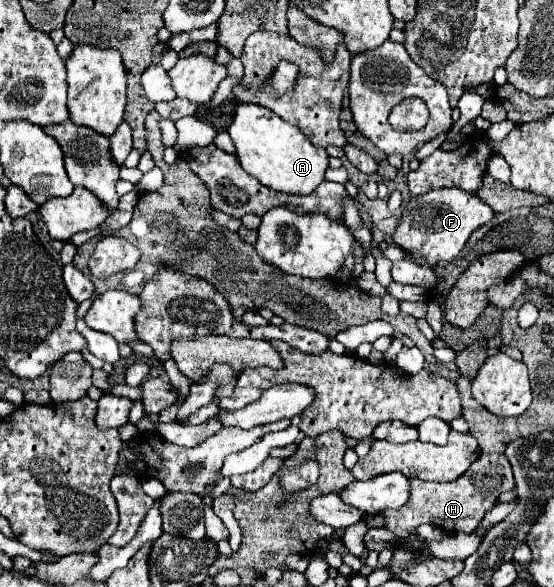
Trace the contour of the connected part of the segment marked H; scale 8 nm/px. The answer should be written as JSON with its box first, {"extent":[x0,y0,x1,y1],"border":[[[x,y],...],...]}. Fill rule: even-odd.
{"extent":[381,453,515,540],"border":[[[491,453],[481,455],[457,481],[453,483],[431,483],[421,479],[411,479],[411,497],[401,509],[388,509],[381,512],[385,519],[385,528],[401,540],[415,535],[417,527],[423,523],[433,523],[441,527],[445,533],[465,531],[471,533],[485,513],[495,507],[501,493],[511,491],[515,487],[511,465],[505,455]]]}

